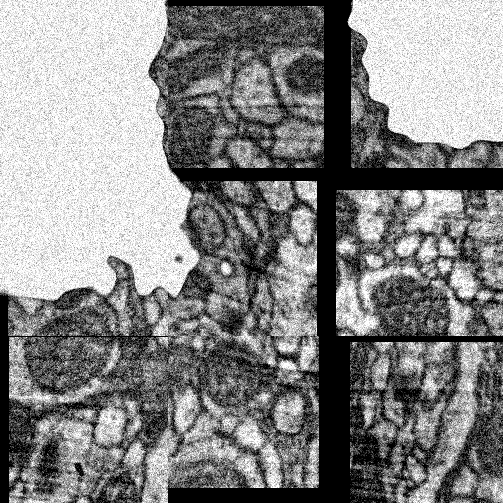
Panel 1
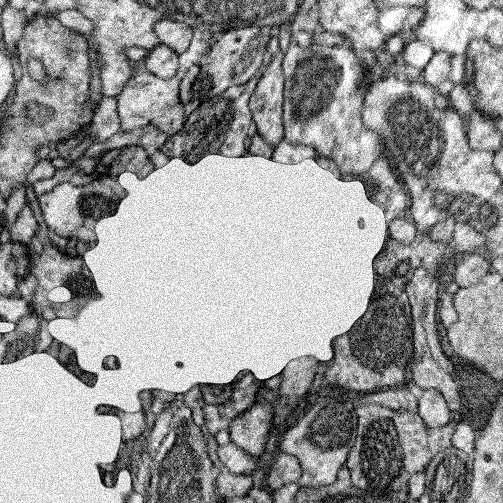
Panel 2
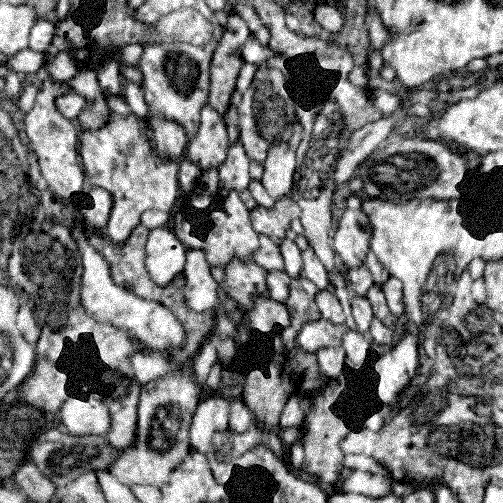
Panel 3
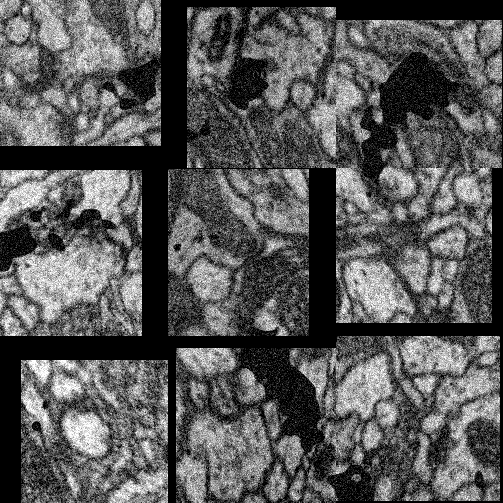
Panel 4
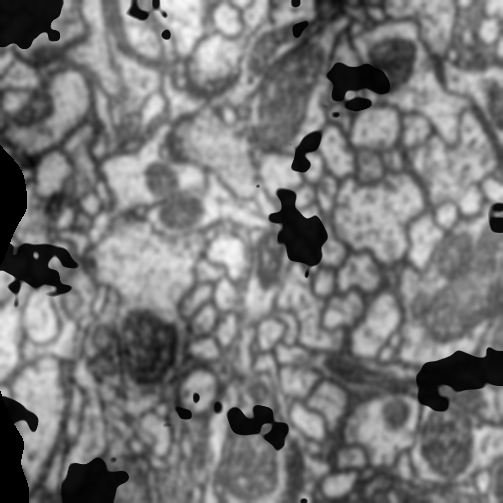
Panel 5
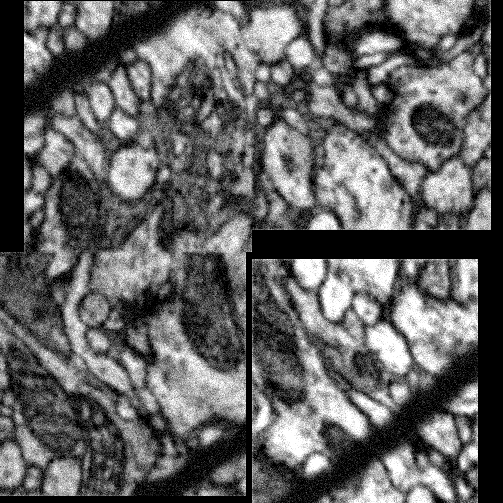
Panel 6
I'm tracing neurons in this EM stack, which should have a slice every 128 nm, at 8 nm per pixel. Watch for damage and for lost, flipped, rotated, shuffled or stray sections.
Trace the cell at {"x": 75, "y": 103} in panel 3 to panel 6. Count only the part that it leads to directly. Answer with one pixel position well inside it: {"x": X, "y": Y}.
{"x": 294, "y": 120}

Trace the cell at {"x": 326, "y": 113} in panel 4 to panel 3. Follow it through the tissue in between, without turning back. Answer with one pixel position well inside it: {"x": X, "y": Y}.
{"x": 165, "y": 254}

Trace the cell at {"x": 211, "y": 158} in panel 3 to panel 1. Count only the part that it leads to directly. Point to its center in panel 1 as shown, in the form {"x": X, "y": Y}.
{"x": 296, "y": 140}

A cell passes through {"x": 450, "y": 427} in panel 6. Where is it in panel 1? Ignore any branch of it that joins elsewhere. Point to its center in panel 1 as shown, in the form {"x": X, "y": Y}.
{"x": 427, "y": 421}

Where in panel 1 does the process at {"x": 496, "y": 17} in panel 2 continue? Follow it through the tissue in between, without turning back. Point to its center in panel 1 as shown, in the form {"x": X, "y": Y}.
{"x": 442, "y": 215}

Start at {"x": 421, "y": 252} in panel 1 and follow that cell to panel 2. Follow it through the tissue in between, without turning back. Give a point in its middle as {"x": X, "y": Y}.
{"x": 437, "y": 71}

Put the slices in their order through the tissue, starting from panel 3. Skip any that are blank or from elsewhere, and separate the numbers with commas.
3, 6, 4, 5, 2, 1

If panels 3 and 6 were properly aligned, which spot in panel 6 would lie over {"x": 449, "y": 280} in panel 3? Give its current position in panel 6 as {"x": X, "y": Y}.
{"x": 205, "y": 77}

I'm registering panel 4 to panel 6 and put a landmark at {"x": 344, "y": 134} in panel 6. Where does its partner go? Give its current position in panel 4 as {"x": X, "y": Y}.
{"x": 414, "y": 485}

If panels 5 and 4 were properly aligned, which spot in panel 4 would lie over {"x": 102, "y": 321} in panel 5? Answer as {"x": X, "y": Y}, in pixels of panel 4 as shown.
{"x": 112, "y": 322}

